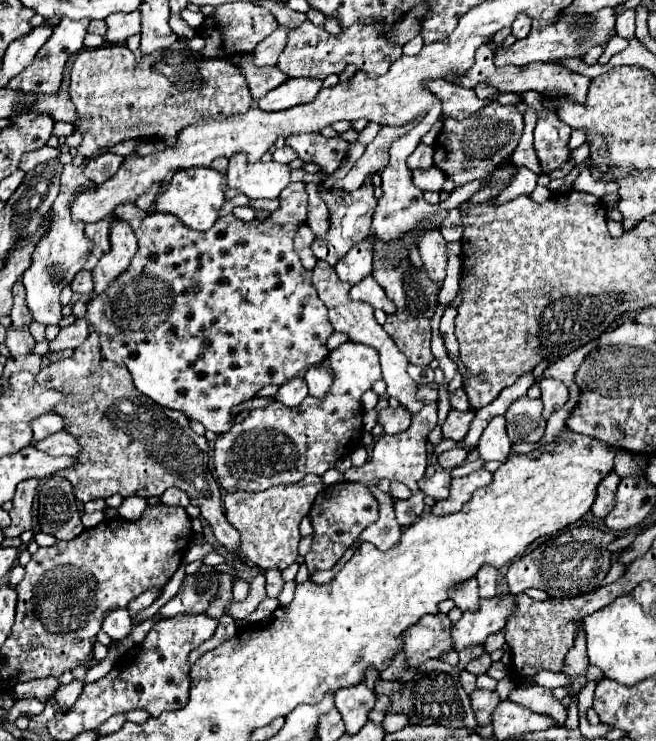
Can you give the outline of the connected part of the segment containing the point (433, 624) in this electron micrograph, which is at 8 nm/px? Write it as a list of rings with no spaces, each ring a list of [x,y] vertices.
[[[438,613],[438,615],[424,615],[420,623],[410,627],[410,637],[408,629],[402,635],[402,651],[406,657],[408,667],[416,669],[422,665],[426,659],[438,659],[440,653],[452,649],[450,641],[450,627],[452,621],[448,615]]]

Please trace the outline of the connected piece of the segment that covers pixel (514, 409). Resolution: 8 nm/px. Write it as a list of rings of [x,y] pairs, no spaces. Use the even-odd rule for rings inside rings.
[[[528,395],[518,397],[508,411],[504,413],[508,421],[508,433],[512,443],[520,441],[530,441],[536,443],[544,435],[544,417],[542,417],[542,401],[540,399],[530,399]]]

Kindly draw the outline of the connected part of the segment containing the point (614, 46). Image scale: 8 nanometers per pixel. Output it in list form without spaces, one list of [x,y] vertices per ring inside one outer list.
[[[614,36],[605,48],[604,53],[598,59],[598,64],[608,63],[613,55],[624,50],[628,46],[628,41],[620,36]]]

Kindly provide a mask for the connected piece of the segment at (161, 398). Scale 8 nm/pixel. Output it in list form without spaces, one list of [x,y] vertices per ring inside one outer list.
[[[298,181],[298,183],[290,183],[288,189],[284,189],[284,193],[280,195],[280,209],[276,209],[266,221],[254,219],[252,223],[244,223],[244,221],[236,219],[234,215],[226,215],[226,217],[220,217],[216,221],[216,225],[212,225],[210,231],[200,233],[196,229],[188,229],[186,225],[180,225],[180,219],[172,217],[172,213],[150,213],[150,215],[146,215],[142,225],[136,229],[138,253],[134,255],[128,271],[124,275],[120,275],[106,289],[106,293],[96,295],[88,303],[86,319],[88,319],[90,325],[94,325],[96,333],[100,335],[102,355],[106,359],[118,359],[120,363],[124,363],[128,367],[132,379],[134,379],[136,389],[140,393],[148,395],[158,405],[182,411],[188,419],[200,421],[208,431],[214,431],[216,435],[228,433],[228,429],[232,429],[232,425],[234,425],[234,417],[230,415],[232,407],[252,399],[268,383],[274,383],[274,385],[286,383],[288,379],[292,379],[292,377],[304,373],[306,369],[318,365],[330,353],[328,347],[326,347],[326,341],[334,333],[334,329],[328,323],[328,309],[318,299],[316,289],[312,287],[312,281],[310,281],[312,271],[306,271],[302,267],[298,255],[292,249],[294,233],[296,233],[298,225],[302,225],[306,221],[306,203],[308,203],[306,183]]]

